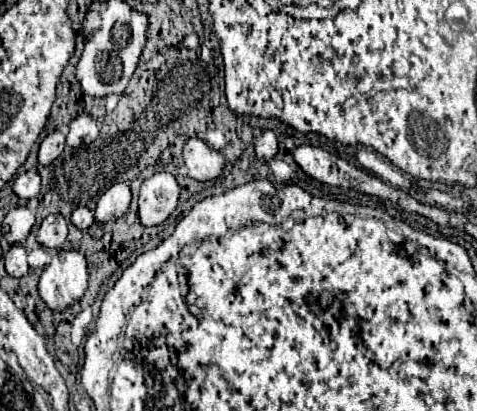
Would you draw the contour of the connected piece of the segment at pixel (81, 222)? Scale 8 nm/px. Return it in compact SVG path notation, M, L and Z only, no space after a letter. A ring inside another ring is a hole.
M75 208L71 214L71 222L79 230L87 230L95 222L95 218L93 218L93 212L89 208Z

